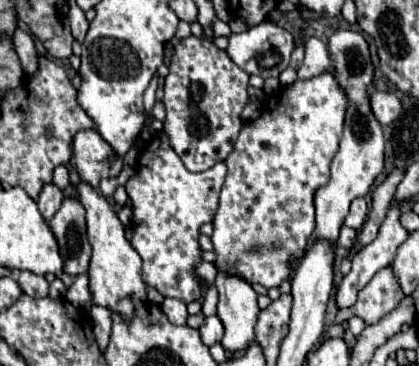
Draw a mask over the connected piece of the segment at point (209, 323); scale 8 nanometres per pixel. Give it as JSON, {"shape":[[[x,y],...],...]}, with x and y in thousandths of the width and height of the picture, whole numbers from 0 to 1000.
{"shape":[[[506,861],[506,866],[492,866],[492,877],[482,883],[477,893],[477,915],[482,915],[482,932],[501,948],[511,937],[520,937],[535,915],[535,888],[525,877],[520,861]]]}

